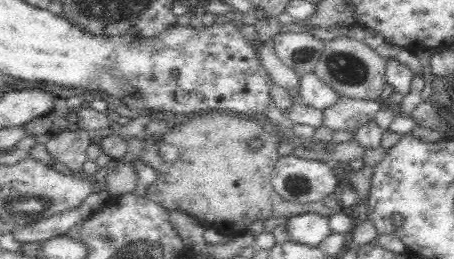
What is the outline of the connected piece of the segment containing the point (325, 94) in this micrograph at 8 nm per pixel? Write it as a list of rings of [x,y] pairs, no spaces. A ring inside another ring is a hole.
[[[314,73],[303,74],[299,76],[299,80],[299,99],[307,106],[324,111],[326,108],[331,108],[340,97]]]

